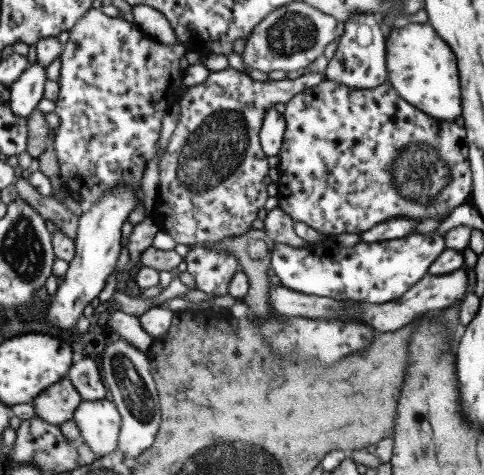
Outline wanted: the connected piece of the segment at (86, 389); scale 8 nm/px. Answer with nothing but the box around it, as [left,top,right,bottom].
[67,356,108,401]

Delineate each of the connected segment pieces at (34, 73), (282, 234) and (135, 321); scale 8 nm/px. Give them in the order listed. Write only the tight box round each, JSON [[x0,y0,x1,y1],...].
[[11,62,47,117],[263,207,308,247],[106,310,152,353]]

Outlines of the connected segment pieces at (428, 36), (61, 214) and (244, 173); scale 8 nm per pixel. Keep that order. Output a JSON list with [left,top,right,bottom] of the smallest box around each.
[[386,22,463,121],[13,177,79,238],[150,66,325,248]]

